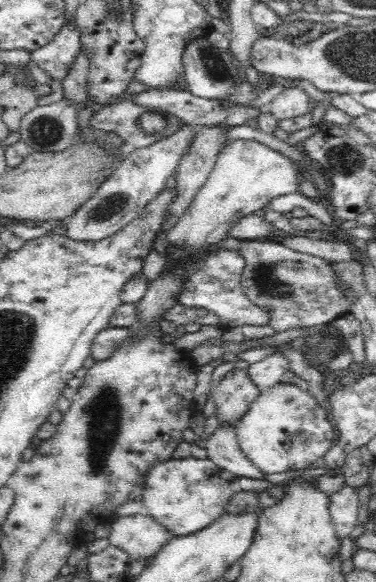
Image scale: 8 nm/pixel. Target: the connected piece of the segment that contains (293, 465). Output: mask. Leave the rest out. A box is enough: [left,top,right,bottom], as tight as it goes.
[236,384,333,475]

